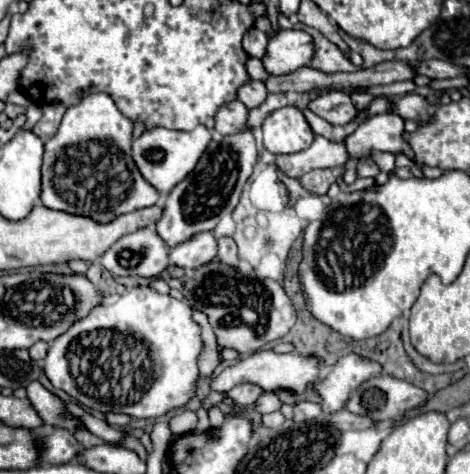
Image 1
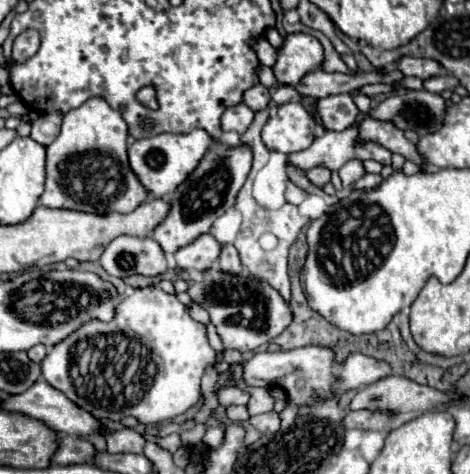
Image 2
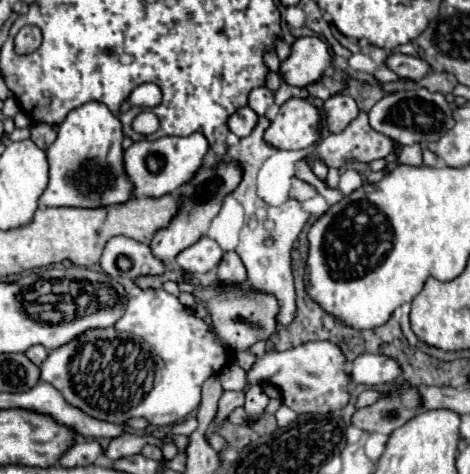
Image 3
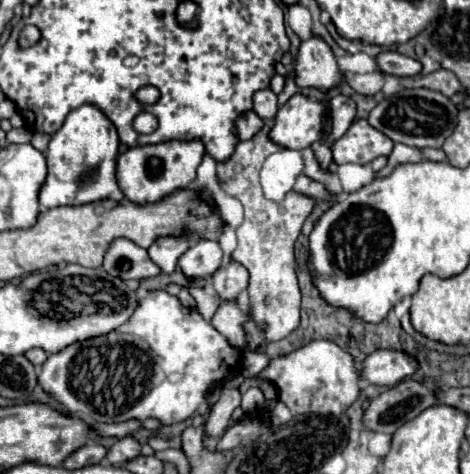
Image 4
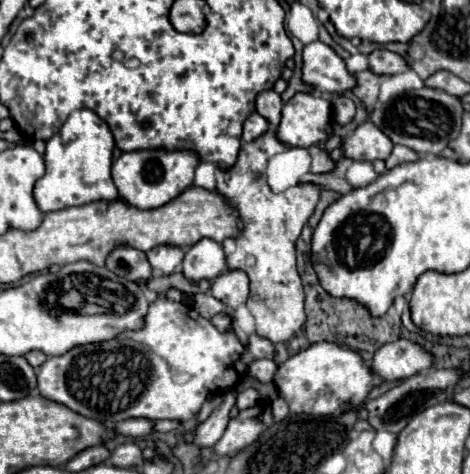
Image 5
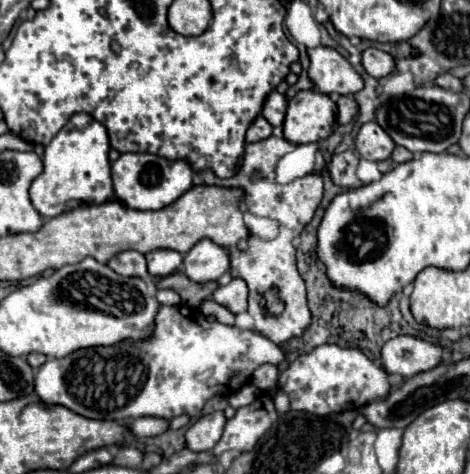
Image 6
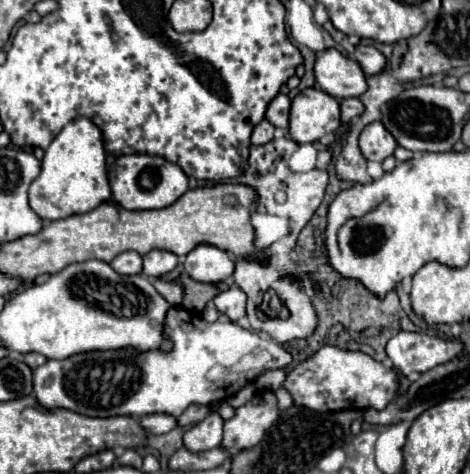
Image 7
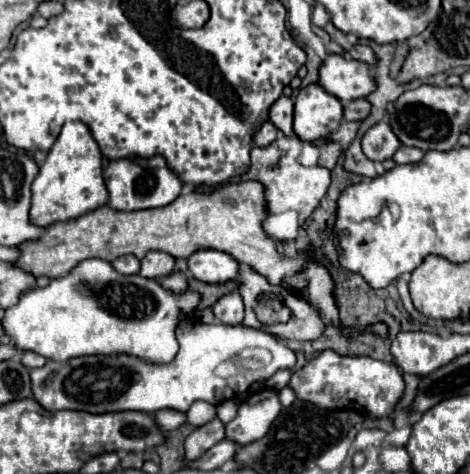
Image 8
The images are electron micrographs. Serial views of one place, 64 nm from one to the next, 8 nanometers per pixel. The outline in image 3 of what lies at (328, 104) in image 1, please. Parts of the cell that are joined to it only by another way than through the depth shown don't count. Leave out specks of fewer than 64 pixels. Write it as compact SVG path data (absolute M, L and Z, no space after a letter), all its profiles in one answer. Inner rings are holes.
M334 94L324 102L324 112L330 132L340 134L358 116L358 106L352 96Z

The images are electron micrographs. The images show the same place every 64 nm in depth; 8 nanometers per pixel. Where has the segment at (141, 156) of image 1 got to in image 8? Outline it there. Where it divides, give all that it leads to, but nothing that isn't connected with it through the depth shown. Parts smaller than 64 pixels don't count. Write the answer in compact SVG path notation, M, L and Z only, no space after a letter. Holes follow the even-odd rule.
M154 156L148 160L140 158L122 158L110 162L110 166L104 170L104 182L110 194L108 206L112 210L140 210L140 208L160 208L164 204L170 204L182 190L180 178L168 170L162 156Z

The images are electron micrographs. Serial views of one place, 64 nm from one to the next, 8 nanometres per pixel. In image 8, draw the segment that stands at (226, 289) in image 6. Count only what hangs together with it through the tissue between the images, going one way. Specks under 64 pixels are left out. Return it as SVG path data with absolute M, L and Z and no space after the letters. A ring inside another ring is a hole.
M230 292L228 296L222 296L214 304L212 310L214 310L216 320L222 322L222 324L226 324L226 326L238 326L238 324L242 324L244 304L242 304L238 292Z

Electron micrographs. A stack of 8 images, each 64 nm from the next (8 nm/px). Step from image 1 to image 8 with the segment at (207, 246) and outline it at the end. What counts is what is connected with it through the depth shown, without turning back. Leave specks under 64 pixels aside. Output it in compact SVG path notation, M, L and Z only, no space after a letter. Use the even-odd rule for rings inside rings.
M200 250L188 258L188 270L194 274L194 278L208 284L224 284L236 280L238 268L240 264L226 252Z

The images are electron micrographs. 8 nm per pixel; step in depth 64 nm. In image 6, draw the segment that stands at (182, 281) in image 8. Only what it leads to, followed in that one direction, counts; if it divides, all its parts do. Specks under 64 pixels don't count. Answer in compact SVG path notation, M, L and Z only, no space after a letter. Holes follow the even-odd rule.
M158 288L156 290L156 298L160 300L160 304L168 304L168 306L180 304L180 296L174 290L162 290L162 288Z

